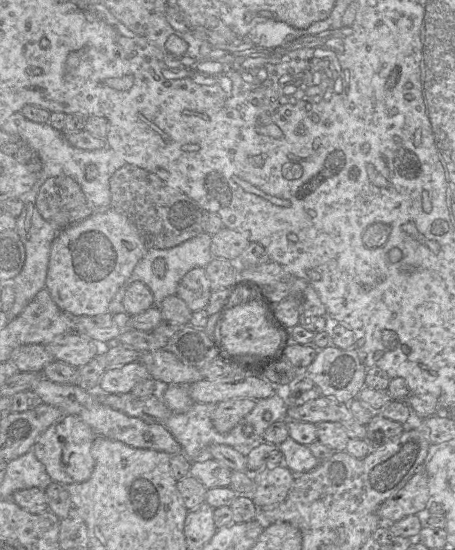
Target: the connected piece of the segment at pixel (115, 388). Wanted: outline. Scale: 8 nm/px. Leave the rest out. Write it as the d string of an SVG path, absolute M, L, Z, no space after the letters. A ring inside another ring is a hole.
M139 361L123 366L109 367L99 381L98 391L110 394L127 394L136 384L149 378L151 377L148 370Z

